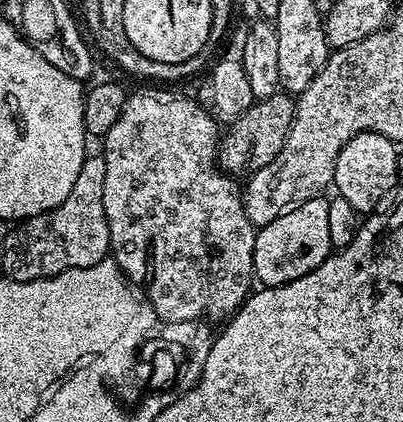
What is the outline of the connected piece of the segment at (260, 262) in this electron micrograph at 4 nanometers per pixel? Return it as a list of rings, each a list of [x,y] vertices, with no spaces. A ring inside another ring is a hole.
[[[327,198],[311,199],[290,213],[282,213],[270,221],[270,225],[259,228],[254,241],[253,276],[263,286],[281,287],[283,283],[294,281],[298,277],[306,277],[318,265],[322,265],[333,254],[330,241],[329,214]],[[261,279],[261,280],[260,280]]]

